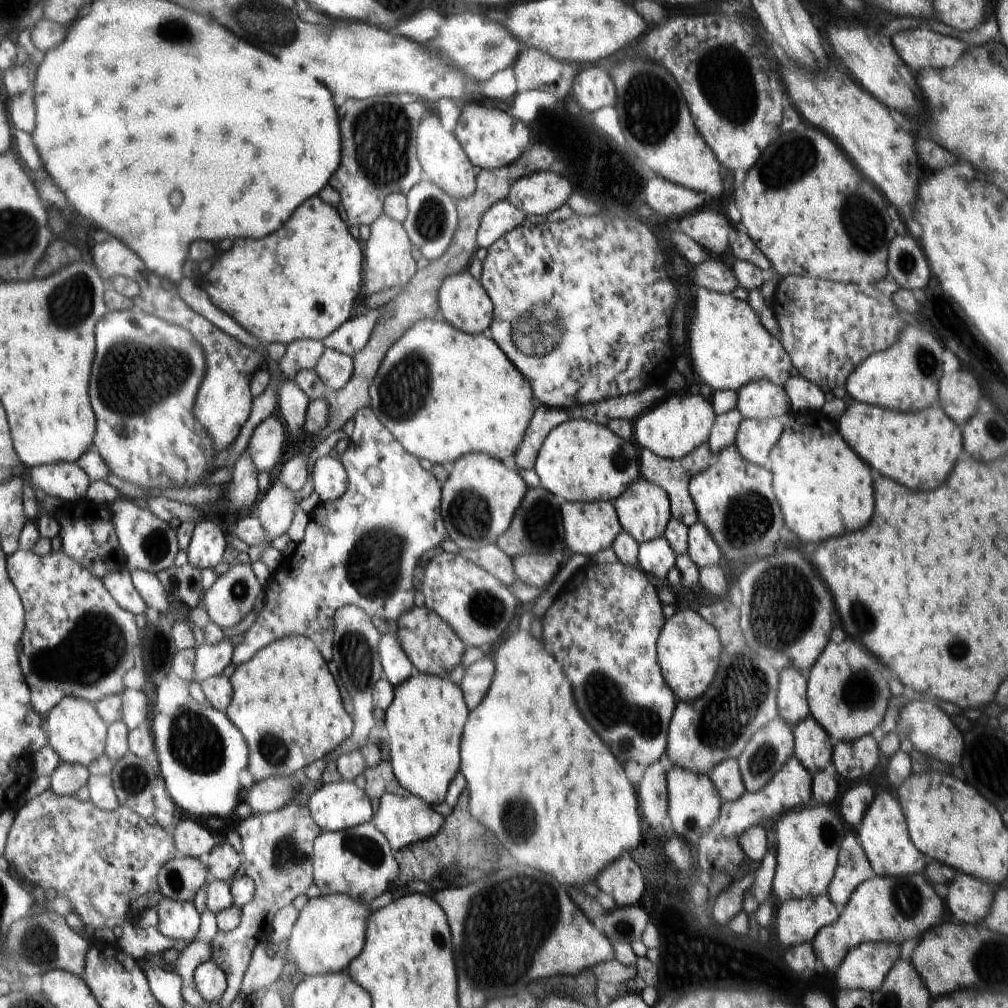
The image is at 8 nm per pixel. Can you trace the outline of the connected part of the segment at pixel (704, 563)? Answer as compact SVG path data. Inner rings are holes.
M701 520L689 527L689 556L699 568L716 567L722 553Z

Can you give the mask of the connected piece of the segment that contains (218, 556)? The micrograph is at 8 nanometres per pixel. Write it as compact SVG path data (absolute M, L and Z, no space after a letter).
M212 521L196 523L192 540L186 550L188 562L196 568L212 568L223 562L226 550L226 534L221 525Z

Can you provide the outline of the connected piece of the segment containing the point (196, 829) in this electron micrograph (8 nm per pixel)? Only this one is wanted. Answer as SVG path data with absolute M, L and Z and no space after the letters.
M191 819L177 821L172 835L182 856L200 858L216 848L212 834Z

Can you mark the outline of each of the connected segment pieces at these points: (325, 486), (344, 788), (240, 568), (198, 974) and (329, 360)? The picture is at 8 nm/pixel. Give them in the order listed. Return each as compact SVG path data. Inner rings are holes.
M326 455L320 457L312 466L312 480L316 494L323 503L336 501L344 496L348 485L348 471L341 459Z
M337 781L330 784L322 784L315 791L307 806L314 822L325 831L341 831L350 829L364 823L372 822L374 816L373 805L369 799L369 795L364 789L356 787L354 782Z
M251 563L230 566L203 594L202 606L222 630L236 626L246 616L260 592Z
M210 959L198 965L194 976L195 985L205 1001L220 1002L228 988L225 971Z
M326 347L314 369L328 390L337 391L351 379L353 358Z

